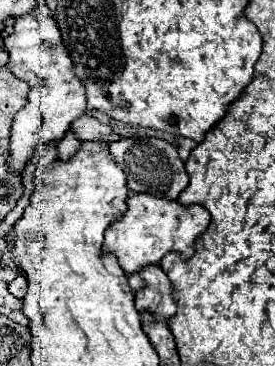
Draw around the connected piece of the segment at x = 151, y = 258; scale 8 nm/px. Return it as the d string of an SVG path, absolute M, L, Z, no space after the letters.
M131 195L127 199L127 213L105 231L103 255L113 255L125 275L139 273L149 265L159 265L161 259L175 251L181 259L189 259L195 253L195 239L207 229L209 213L201 205L183 207L177 201L167 201L151 195Z

